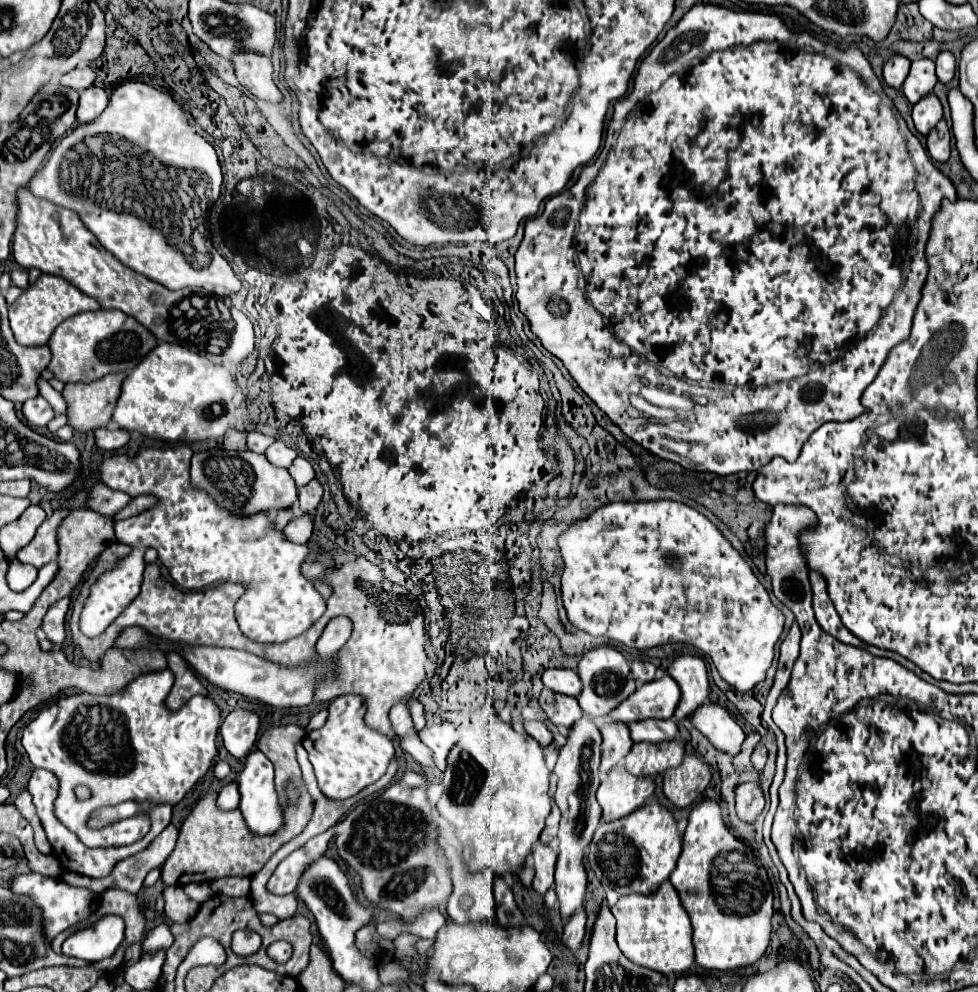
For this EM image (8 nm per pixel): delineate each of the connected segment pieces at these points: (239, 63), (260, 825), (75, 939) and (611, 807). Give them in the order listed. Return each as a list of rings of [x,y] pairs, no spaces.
[[[242,51],[234,57],[234,69],[236,69],[238,83],[246,91],[250,91],[252,95],[268,103],[282,103],[284,97],[280,89],[276,87],[276,83],[272,81],[274,69],[266,55]]]
[[[256,749],[246,757],[244,769],[238,775],[238,791],[240,791],[240,811],[244,815],[248,829],[254,835],[270,835],[284,827],[284,811],[278,801],[278,793],[274,789],[274,765],[266,755],[262,755],[262,751]]]
[[[106,915],[104,919],[100,919],[98,925],[68,937],[62,945],[62,955],[96,963],[106,957],[112,957],[122,939],[124,939],[124,921]]]
[[[614,767],[596,791],[602,807],[602,821],[614,821],[630,815],[654,793],[654,781],[634,777],[624,767]]]

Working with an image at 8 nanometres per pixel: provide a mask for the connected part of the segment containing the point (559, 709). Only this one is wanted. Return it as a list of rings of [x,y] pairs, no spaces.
[[[542,689],[538,703],[554,725],[572,727],[582,717],[582,709],[580,709],[576,697],[570,697],[570,695],[562,695],[562,693],[554,693],[550,689]]]

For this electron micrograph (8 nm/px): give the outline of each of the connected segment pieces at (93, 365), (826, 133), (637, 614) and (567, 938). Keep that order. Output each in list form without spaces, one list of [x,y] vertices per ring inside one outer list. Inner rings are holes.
[[[98,309],[62,321],[50,337],[48,347],[52,351],[48,371],[52,371],[56,379],[64,383],[90,383],[108,373],[128,375],[156,347],[156,339],[146,327],[122,311]]]
[[[694,5],[666,35],[662,41],[658,41],[652,51],[648,53],[646,59],[642,59],[638,73],[634,77],[634,89],[630,95],[626,95],[624,99],[620,99],[614,105],[614,113],[612,119],[608,121],[608,129],[606,129],[606,143],[604,149],[600,151],[598,159],[592,165],[586,165],[580,173],[580,177],[576,179],[574,185],[570,185],[566,191],[554,195],[552,199],[546,201],[544,213],[538,217],[532,217],[526,221],[526,231],[524,231],[524,239],[516,251],[516,283],[518,283],[518,305],[520,311],[524,311],[524,315],[530,321],[530,327],[534,331],[534,335],[542,341],[544,349],[548,349],[552,355],[556,355],[558,359],[562,359],[564,367],[570,371],[570,375],[574,377],[574,381],[580,385],[580,389],[608,415],[608,419],[618,425],[630,439],[634,439],[636,443],[640,443],[644,449],[648,449],[650,453],[668,459],[668,461],[676,461],[680,463],[684,469],[692,469],[692,471],[710,471],[716,475],[732,475],[732,473],[740,473],[740,471],[758,471],[760,467],[764,467],[766,463],[772,461],[772,457],[780,455],[786,461],[794,461],[800,455],[800,449],[804,445],[804,441],[812,435],[812,431],[816,431],[822,423],[826,421],[848,421],[858,417],[864,407],[860,405],[860,397],[862,391],[874,381],[874,377],[878,375],[880,367],[884,365],[890,349],[894,345],[898,345],[900,341],[908,339],[910,335],[910,327],[912,327],[912,317],[916,311],[916,305],[922,297],[920,289],[924,287],[926,275],[928,275],[928,263],[924,257],[924,247],[930,235],[930,227],[932,227],[932,217],[940,211],[942,207],[942,199],[948,201],[956,201],[956,189],[950,183],[950,179],[940,173],[934,163],[930,161],[930,157],[926,155],[924,147],[920,145],[920,141],[910,133],[910,129],[906,127],[906,121],[898,115],[892,99],[888,99],[888,95],[882,89],[880,79],[874,75],[868,59],[862,55],[860,49],[849,45],[843,47],[841,45],[824,43],[815,37],[810,37],[804,30],[790,30],[775,14],[766,14],[753,11],[735,12],[720,5]],[[914,179],[920,179],[920,193],[916,189]],[[636,353],[644,353],[644,355],[662,355],[658,359],[658,363],[662,363],[662,367],[666,367],[668,371],[672,371],[676,377],[684,377],[696,385],[702,387],[712,387],[712,389],[722,389],[722,391],[732,391],[734,393],[734,403],[730,403],[726,399],[712,399],[706,405],[698,405],[694,411],[686,413],[686,411],[678,411],[678,419],[670,419],[668,425],[668,433],[666,433],[666,419],[652,419],[640,411],[636,411],[630,405],[630,395],[638,395],[642,383],[638,379],[640,375],[640,365],[638,365],[638,355]],[[666,437],[674,439],[674,441],[688,441],[694,443],[694,457],[676,457],[674,451],[666,453]]]
[[[656,499],[656,501],[612,501],[606,503],[602,507],[598,507],[596,511],[592,511],[588,517],[578,519],[574,523],[570,523],[566,527],[566,531],[562,531],[558,535],[558,547],[560,547],[560,555],[564,561],[564,573],[562,573],[562,605],[566,609],[566,617],[568,621],[576,627],[582,629],[594,637],[604,635],[616,643],[622,643],[626,647],[634,647],[634,649],[652,649],[658,645],[666,645],[666,643],[686,643],[692,645],[696,649],[700,649],[704,655],[708,655],[720,677],[730,683],[736,691],[746,693],[750,689],[754,689],[760,681],[766,679],[766,671],[772,665],[774,659],[774,645],[780,639],[782,627],[784,627],[784,615],[780,613],[778,607],[772,605],[768,591],[764,589],[764,585],[758,581],[758,577],[754,575],[752,567],[744,561],[744,557],[730,545],[730,541],[720,533],[720,529],[716,525],[712,525],[702,513],[698,513],[696,509],[678,503],[678,501],[670,501],[670,499]]]
[[[578,909],[564,925],[564,931],[560,937],[562,945],[568,947],[572,953],[576,953],[584,939],[584,929],[586,929],[586,913],[584,913],[584,909]]]

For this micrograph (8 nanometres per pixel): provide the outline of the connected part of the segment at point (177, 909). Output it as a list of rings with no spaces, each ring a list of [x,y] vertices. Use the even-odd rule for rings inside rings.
[[[168,887],[164,893],[166,899],[166,917],[172,923],[190,921],[198,913],[198,903],[192,901],[180,887]]]

